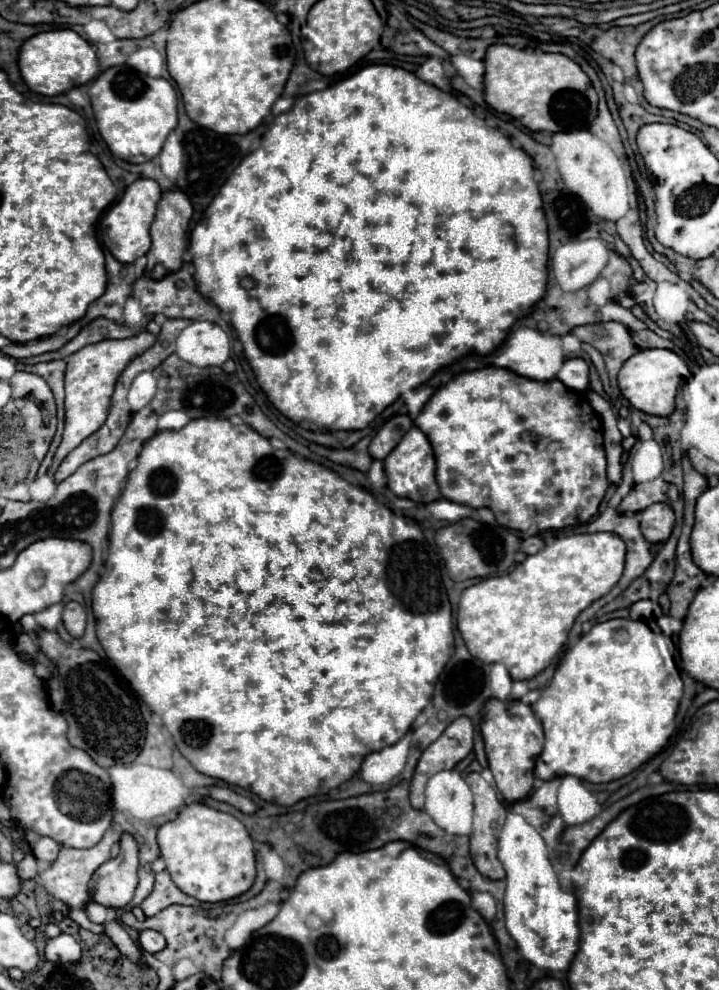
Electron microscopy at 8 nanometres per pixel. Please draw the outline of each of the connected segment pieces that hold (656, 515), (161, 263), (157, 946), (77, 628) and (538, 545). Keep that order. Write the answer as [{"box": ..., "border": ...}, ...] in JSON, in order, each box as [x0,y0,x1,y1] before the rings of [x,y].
[{"box":[640,502,674,542],"border":[[[664,502],[648,506],[640,512],[640,528],[648,542],[666,542],[674,528],[674,510]]]},{"box":[146,188,192,278],"border":[[[174,188],[174,190],[162,192],[160,202],[156,206],[156,218],[150,228],[152,248],[146,254],[146,258],[148,258],[146,272],[152,278],[164,278],[166,274],[172,274],[174,270],[178,270],[182,266],[182,256],[186,252],[186,230],[188,230],[190,218],[192,218],[192,204],[182,190]]]},{"box":[140,930,166,954],"border":[[[142,930],[140,932],[140,946],[142,946],[142,950],[146,950],[150,954],[156,954],[156,952],[166,948],[166,940],[156,930]]]},{"box":[62,602,86,638],"border":[[[68,602],[64,606],[64,614],[62,614],[64,626],[70,632],[70,636],[74,638],[82,638],[84,636],[84,628],[86,628],[86,612],[78,602]]]},{"box":[520,536,544,554],"border":[[[540,536],[524,538],[524,540],[522,540],[522,546],[520,546],[520,550],[522,550],[524,554],[536,554],[536,552],[540,552],[542,548],[544,548],[544,542],[542,542]]]}]

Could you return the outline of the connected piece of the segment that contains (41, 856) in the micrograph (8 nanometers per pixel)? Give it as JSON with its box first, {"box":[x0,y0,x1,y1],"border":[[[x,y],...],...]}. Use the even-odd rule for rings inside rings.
{"box":[34,838,60,862],"border":[[[38,838],[34,846],[34,856],[42,862],[54,862],[54,858],[58,858],[58,850],[60,850],[60,844],[54,842],[52,838]]]}

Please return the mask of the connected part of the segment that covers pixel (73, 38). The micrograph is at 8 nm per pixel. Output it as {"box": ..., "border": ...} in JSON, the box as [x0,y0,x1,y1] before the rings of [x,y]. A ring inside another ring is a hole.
{"box":[18,28,98,96],"border":[[[68,28],[38,32],[32,38],[28,38],[20,48],[18,68],[28,88],[42,96],[62,94],[74,86],[82,86],[90,82],[98,74],[98,62],[94,50],[80,34]]]}

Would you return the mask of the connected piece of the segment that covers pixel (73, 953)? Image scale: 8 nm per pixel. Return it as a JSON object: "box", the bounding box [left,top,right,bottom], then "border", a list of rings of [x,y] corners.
{"box":[44,934,80,962],"border":[[[60,934],[46,942],[44,956],[48,962],[80,962],[80,944],[70,934]]]}

